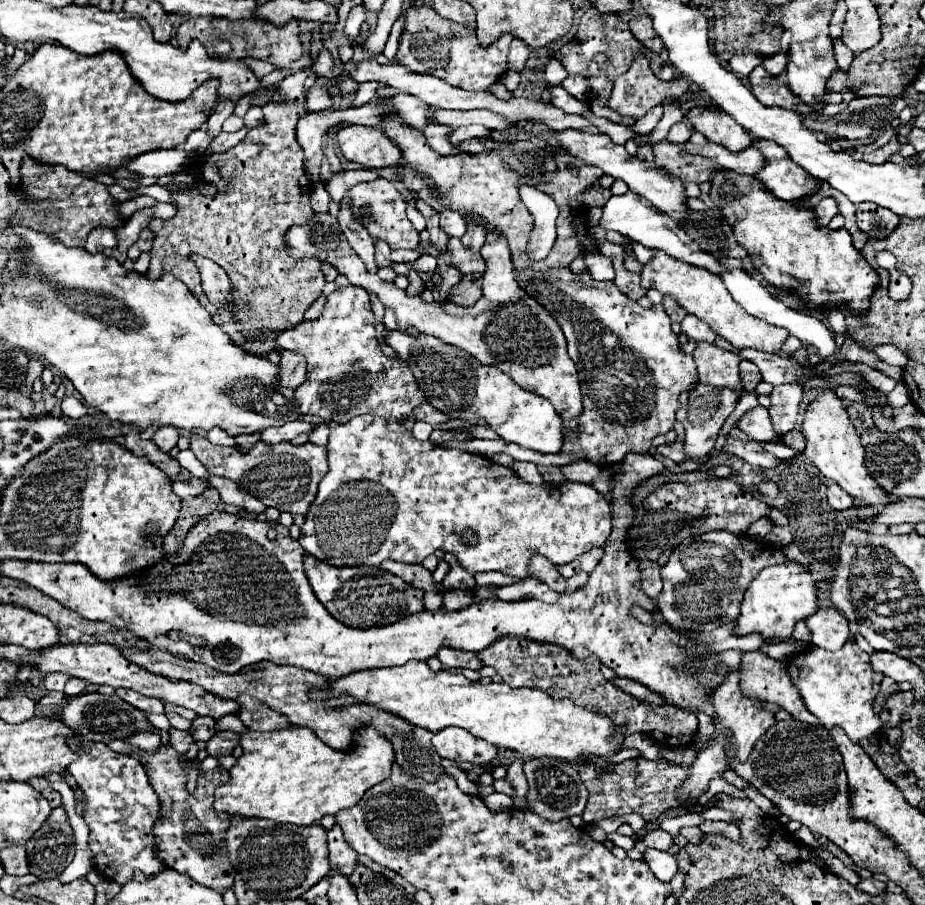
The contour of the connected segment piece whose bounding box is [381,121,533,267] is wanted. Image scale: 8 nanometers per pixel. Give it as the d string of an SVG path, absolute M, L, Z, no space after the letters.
M387 121L381 125L381 129L387 133L387 137L403 149L403 169L399 173L399 179L403 181L405 189L413 191L419 199L429 203L433 209L455 209L461 215L471 213L477 217L477 197L485 197L479 203L479 215L485 225L485 229L495 227L501 235L509 239L511 257L515 267L529 267L531 257L525 253L529 231L533 227L533 217L525 209L519 197L519 181L515 171L511 171L501 157L495 153L489 155L439 155L435 153L427 143L421 131L415 131L399 121Z

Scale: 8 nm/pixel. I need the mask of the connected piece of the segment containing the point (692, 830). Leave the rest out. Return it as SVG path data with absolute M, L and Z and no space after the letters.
M683 827L683 829L681 829L681 835L683 835L689 843L695 843L695 845L699 845L699 843L703 841L703 837L705 837L705 833L703 833L699 827Z

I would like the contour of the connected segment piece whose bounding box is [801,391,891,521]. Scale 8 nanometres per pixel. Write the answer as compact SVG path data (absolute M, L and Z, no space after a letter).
M823 391L823 393L819 393L819 397L815 397L807 405L807 409L803 413L801 431L807 439L807 447L801 451L801 455L811 459L815 463L815 467L829 481L841 485L851 497L873 507L859 515L863 521L869 521L875 511L881 511L887 503L891 503L891 499L885 495L885 491L871 479L869 471L865 469L865 449L859 443L859 435L855 433L855 427L849 421L847 409L843 407L843 401L835 395L835 391Z

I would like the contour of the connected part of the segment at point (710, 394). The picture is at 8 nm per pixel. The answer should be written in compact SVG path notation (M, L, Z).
M695 385L689 391L689 403L687 411L683 413L683 407L677 411L677 421L685 427L685 443L683 449L691 461L695 461L699 467L707 465L707 454L713 449L713 443L717 439L717 433L727 419L727 415L733 411L737 403L737 395L731 389L719 389L719 387L709 387L709 385Z

